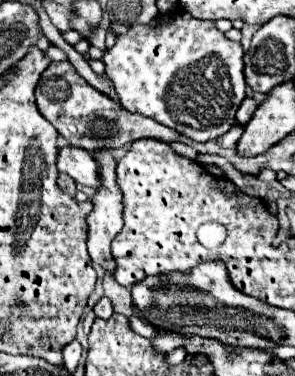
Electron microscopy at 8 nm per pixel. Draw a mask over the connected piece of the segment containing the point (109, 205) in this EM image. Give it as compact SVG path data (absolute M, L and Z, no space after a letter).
M100 150L94 154L96 162L98 162L98 178L100 178L100 188L96 188L96 194L92 198L92 212L88 214L88 226L90 226L90 236L88 236L88 254L92 260L100 260L102 268L106 268L108 272L112 272L114 268L114 260L110 254L110 244L114 240L114 236L122 230L122 192L120 186L116 184L116 160L108 150Z

